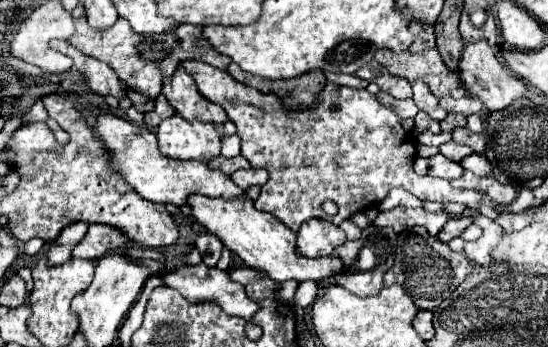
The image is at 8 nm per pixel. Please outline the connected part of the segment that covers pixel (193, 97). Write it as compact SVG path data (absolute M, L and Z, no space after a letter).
M177 68L173 78L163 80L163 96L167 98L169 106L187 122L199 120L211 124L225 124L229 120L219 104L213 104L199 94L193 78L183 72L183 68Z

